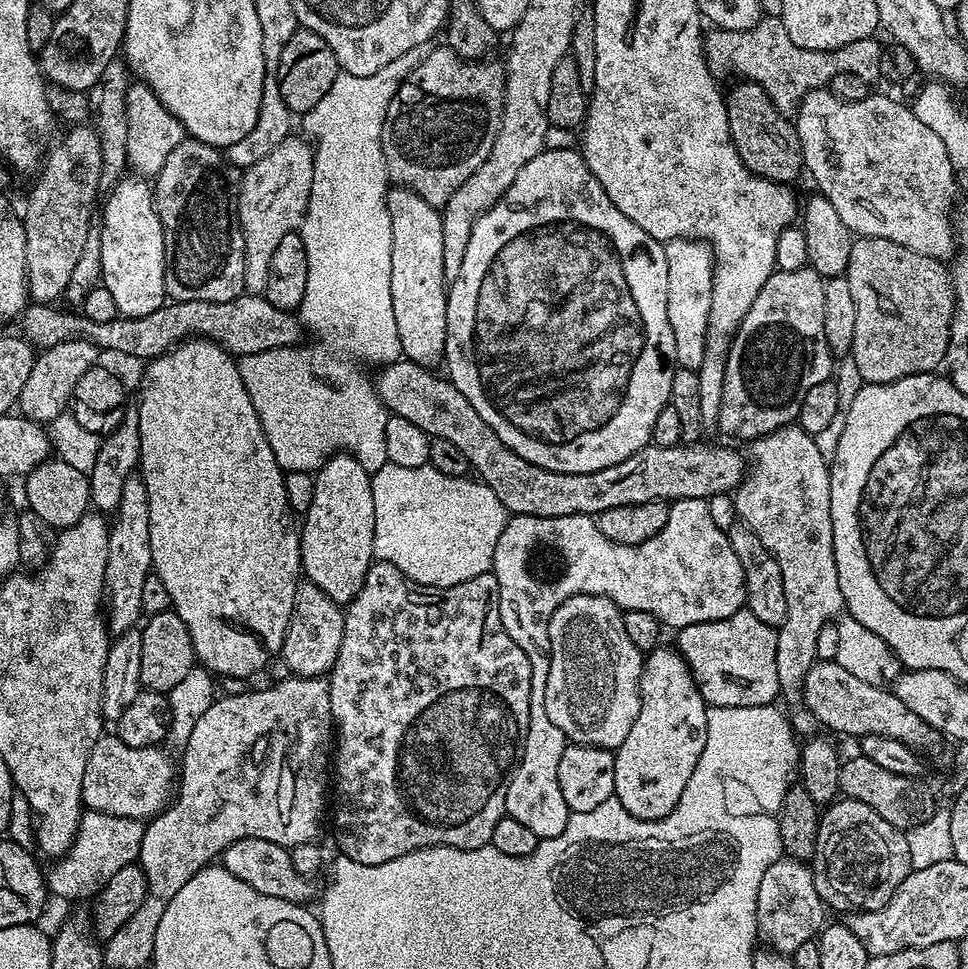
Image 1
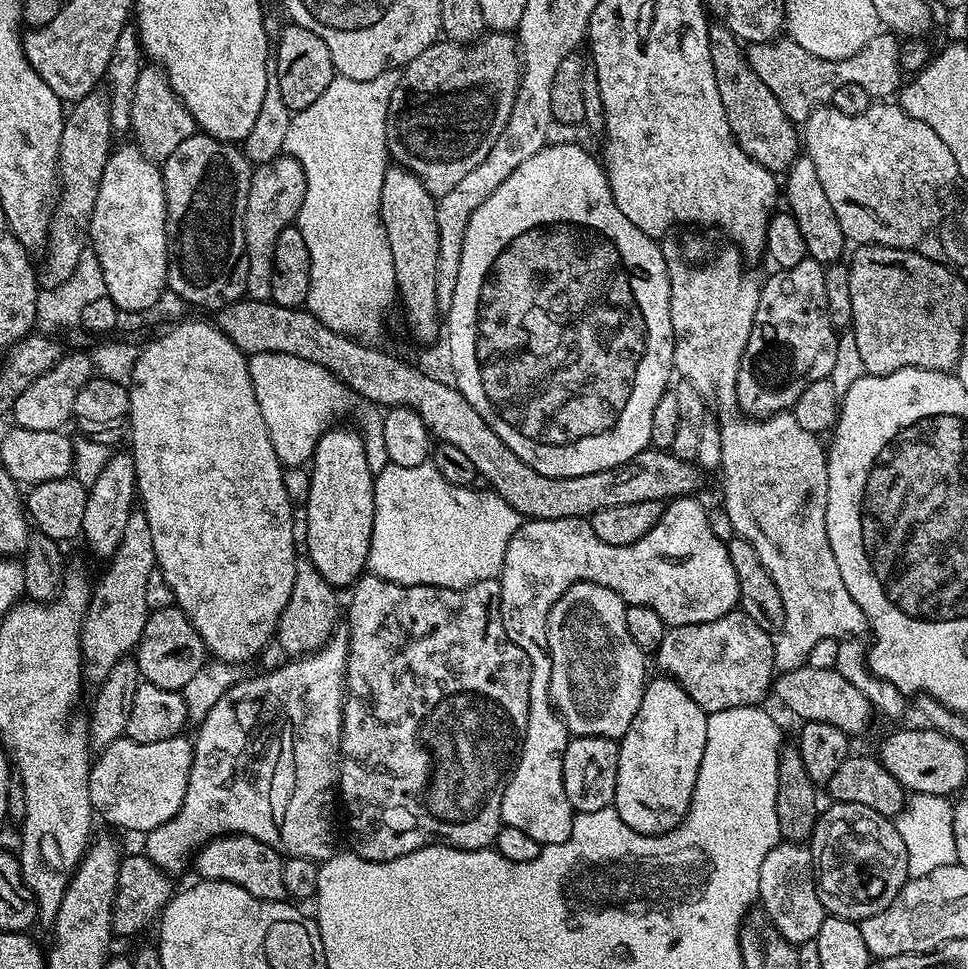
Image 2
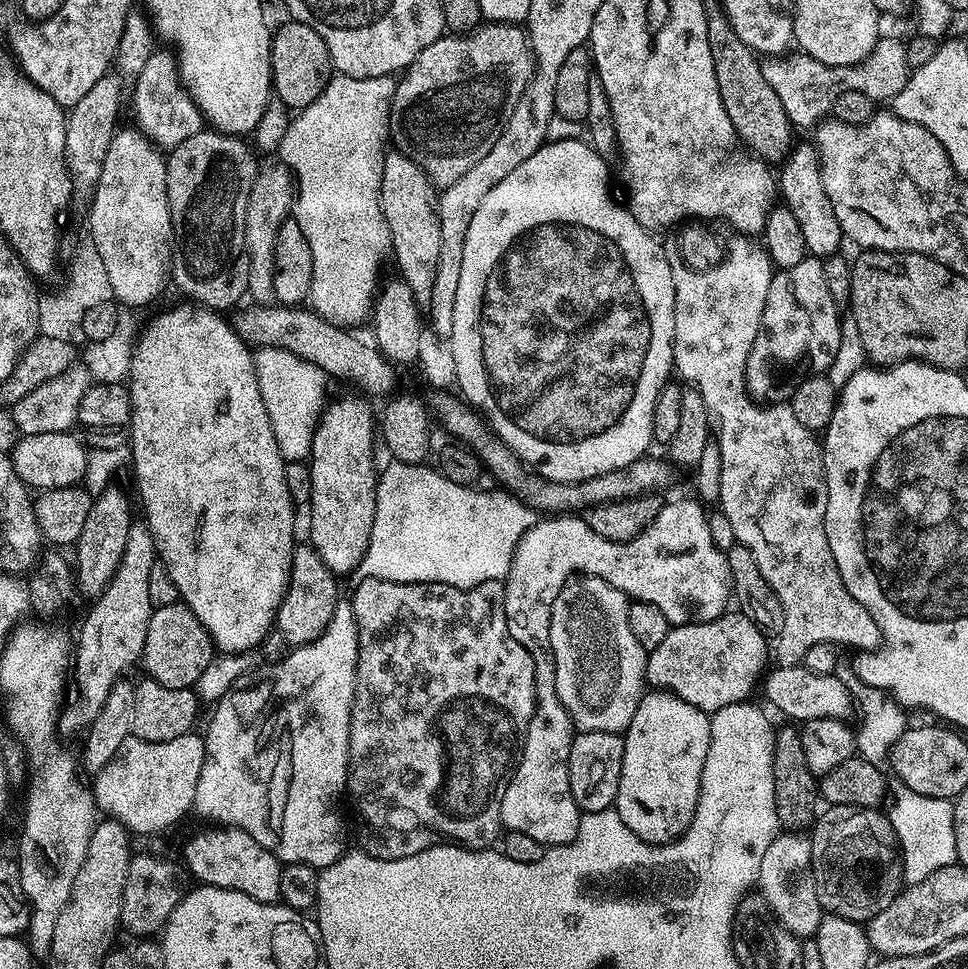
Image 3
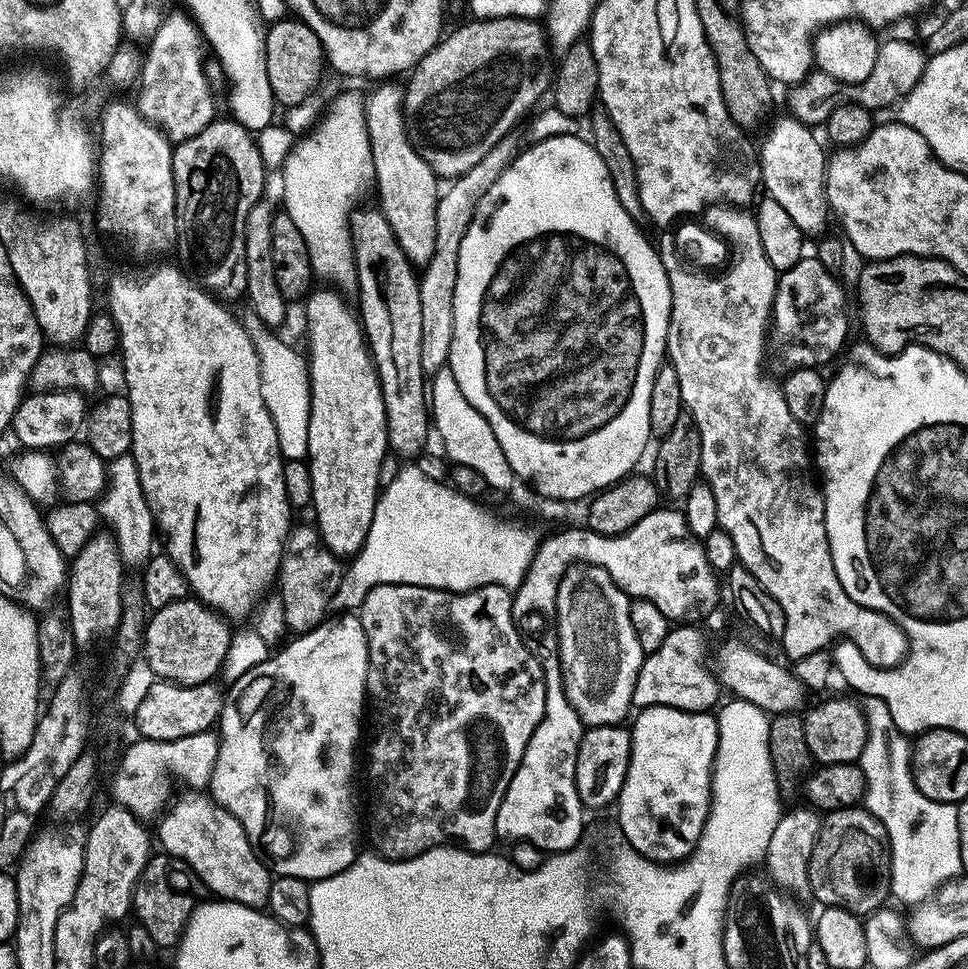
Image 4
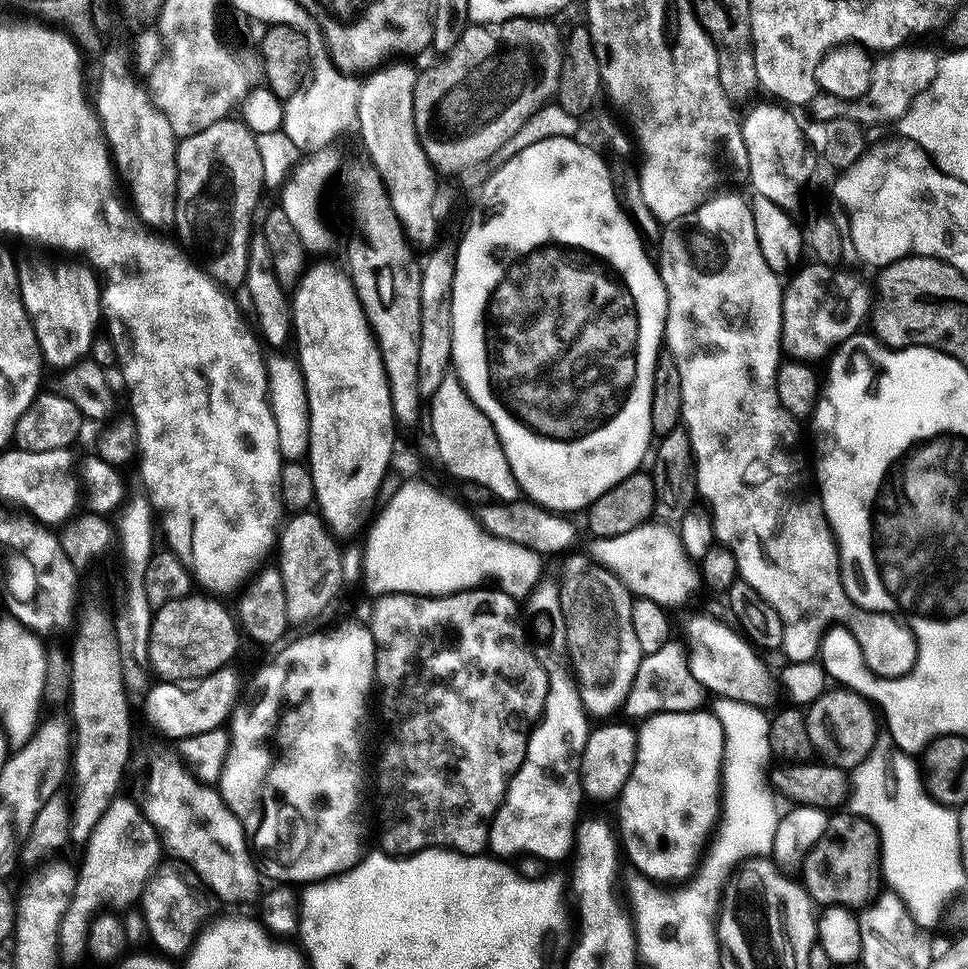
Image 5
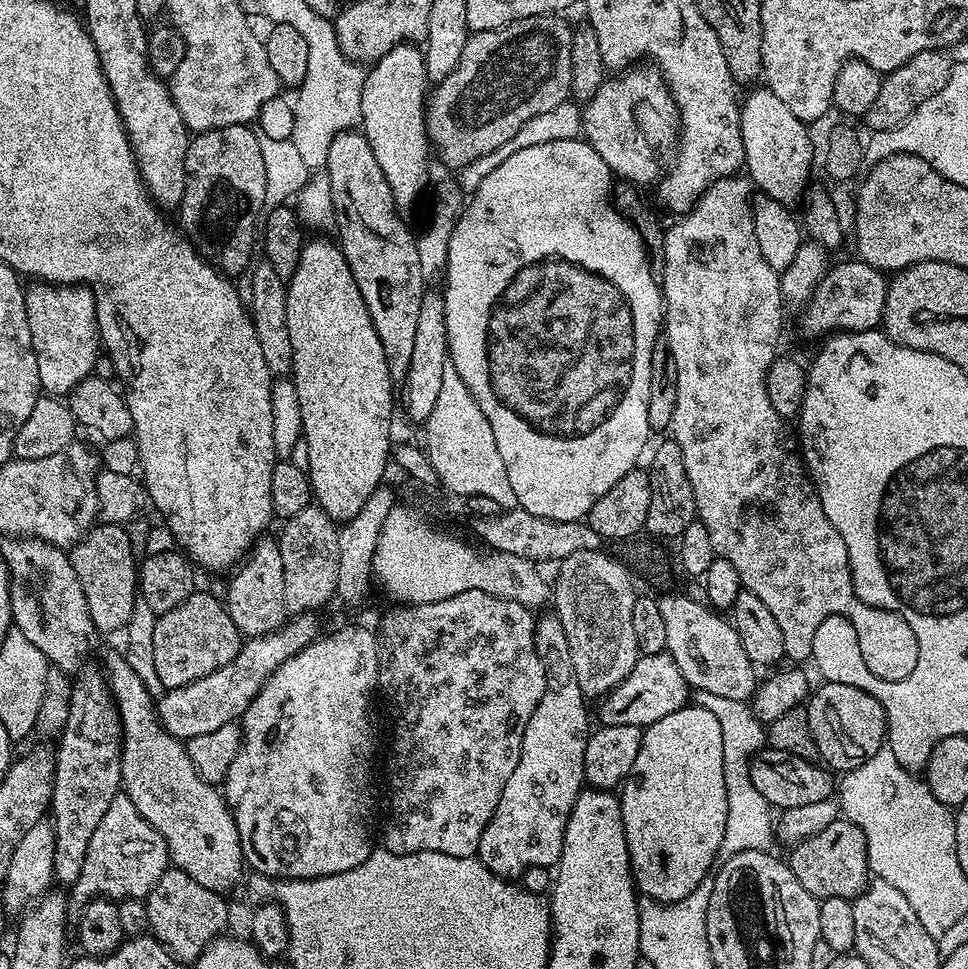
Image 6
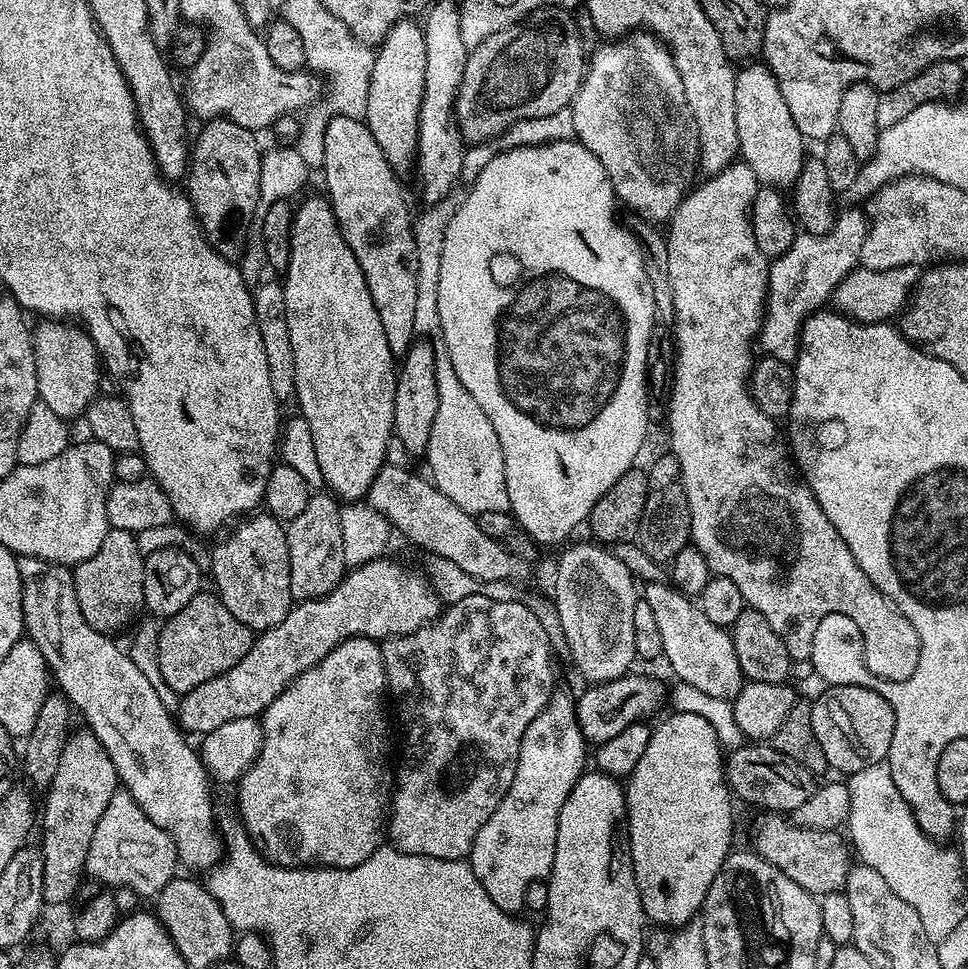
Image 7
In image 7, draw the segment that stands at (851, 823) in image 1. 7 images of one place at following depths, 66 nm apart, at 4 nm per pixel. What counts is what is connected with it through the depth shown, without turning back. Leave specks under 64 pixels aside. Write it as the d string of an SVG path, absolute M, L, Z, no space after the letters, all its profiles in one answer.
M779 812L760 814L752 832L752 844L757 856L770 861L775 868L782 870L782 874L786 874L786 878L790 878L790 882L798 882L802 890L811 892L817 898L841 891L854 863L849 845L839 831L804 828Z

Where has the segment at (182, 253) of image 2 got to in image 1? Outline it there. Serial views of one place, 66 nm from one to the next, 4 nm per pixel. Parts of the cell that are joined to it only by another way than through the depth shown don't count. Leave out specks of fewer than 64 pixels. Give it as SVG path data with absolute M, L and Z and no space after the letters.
M185 138L181 144L170 150L170 158L166 158L166 166L154 178L154 195L156 197L156 213L162 222L164 231L164 290L173 301L201 300L202 302L230 302L230 298L238 298L244 292L244 232L239 220L230 211L230 196L224 180L212 168L225 167L226 160L221 149L213 148L211 144L203 144L200 140Z

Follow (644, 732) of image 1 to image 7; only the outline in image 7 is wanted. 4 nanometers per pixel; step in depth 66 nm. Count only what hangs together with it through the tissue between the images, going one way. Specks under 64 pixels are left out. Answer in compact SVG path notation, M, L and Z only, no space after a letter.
M672 712L669 720L664 720L660 725L652 728L652 737L646 746L642 758L638 758L638 766L634 766L632 775L626 780L626 803L628 805L628 845L632 851L632 865L636 875L636 885L640 891L640 901L644 907L645 917L652 920L656 926L663 926L668 930L676 930L681 926L687 926L693 923L692 916L701 911L704 907L704 899L718 874L718 870L724 864L724 859L728 853L733 851L732 844L732 804L734 797L728 787L728 781L724 778L725 757L722 755L722 745L720 739L714 734L714 726L706 722L698 714L686 714L685 712Z

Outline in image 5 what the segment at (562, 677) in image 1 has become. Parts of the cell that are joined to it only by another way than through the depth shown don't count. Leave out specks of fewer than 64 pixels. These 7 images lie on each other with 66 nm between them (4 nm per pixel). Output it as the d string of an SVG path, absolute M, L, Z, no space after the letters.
M588 554L570 557L564 564L564 573L558 576L558 583L568 647L568 663L572 669L577 694L580 695L584 711L589 717L611 717L608 716L611 712L619 713L623 709L624 700L630 694L634 674L638 674L638 666L642 659L638 638L634 638L634 622L630 622L630 610L634 597L613 572L596 563Z

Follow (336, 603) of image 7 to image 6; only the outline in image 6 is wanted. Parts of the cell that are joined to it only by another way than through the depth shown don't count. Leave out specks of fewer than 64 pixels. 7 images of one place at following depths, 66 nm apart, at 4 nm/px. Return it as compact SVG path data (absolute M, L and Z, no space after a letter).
M312 614L293 615L284 627L265 636L245 639L235 664L222 666L222 670L214 670L214 674L198 678L198 682L167 689L156 704L160 725L172 736L186 742L190 738L198 738L198 734L210 734L210 730L218 730L218 726L239 721L278 666L282 666L295 652L300 652L321 635L322 629L316 619Z

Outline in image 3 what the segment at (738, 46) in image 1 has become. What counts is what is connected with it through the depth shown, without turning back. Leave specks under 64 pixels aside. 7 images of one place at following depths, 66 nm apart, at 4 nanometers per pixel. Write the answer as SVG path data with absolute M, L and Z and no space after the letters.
M887 36L876 41L874 50L861 64L826 66L814 58L798 54L796 58L765 59L762 74L766 74L766 82L774 86L782 102L782 110L786 110L788 121L797 129L812 130L833 111L835 100L843 91L861 91L872 101L888 102L906 86L910 75L908 45L903 39L900 41Z

